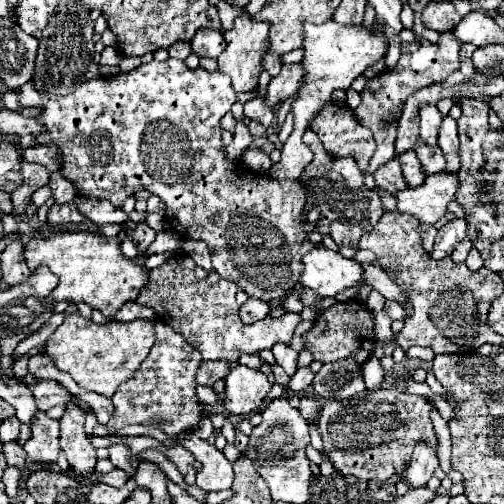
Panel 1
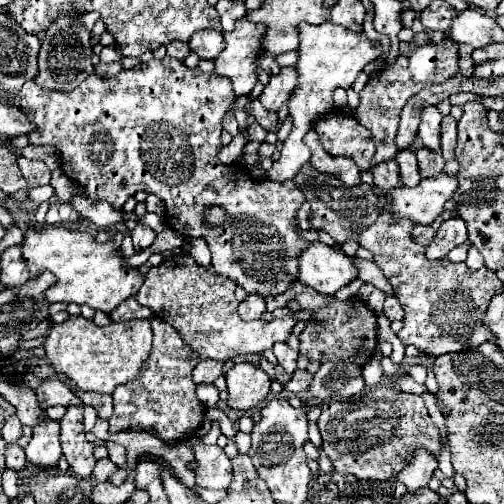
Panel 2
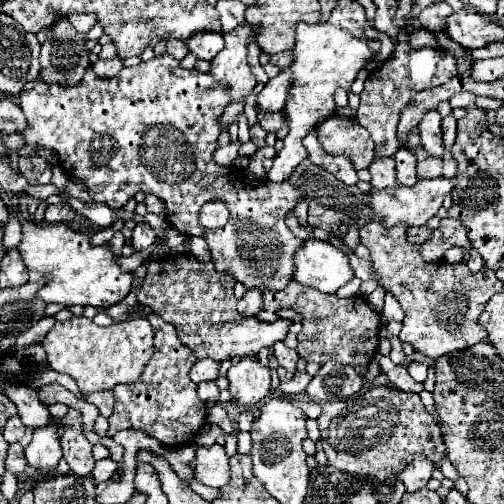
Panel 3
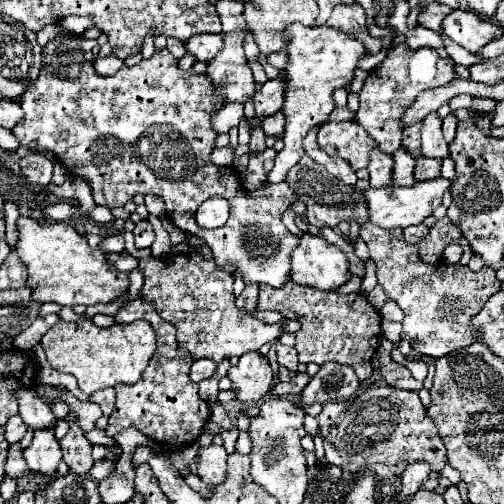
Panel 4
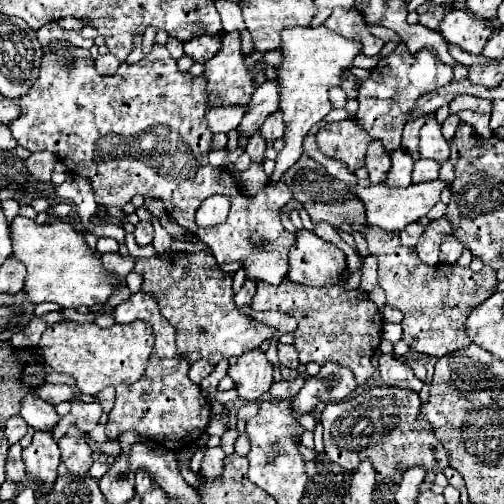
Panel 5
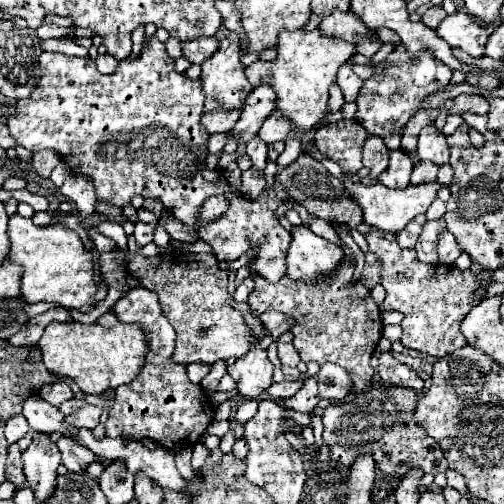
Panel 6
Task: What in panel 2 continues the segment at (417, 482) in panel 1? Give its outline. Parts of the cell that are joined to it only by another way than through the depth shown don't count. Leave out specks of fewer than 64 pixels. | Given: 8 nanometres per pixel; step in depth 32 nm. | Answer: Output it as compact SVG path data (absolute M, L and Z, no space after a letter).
M418 450L412 462L398 474L398 480L406 484L408 492L416 492L418 488L424 488L428 484L436 468L438 468L438 462L434 460L434 456L428 454L426 450Z

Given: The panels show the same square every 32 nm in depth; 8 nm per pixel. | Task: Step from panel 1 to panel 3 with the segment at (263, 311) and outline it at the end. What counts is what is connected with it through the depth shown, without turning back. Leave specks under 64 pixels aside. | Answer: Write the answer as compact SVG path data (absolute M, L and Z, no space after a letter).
M248 288L244 296L238 300L238 312L242 316L256 316L262 310L262 300L260 300L260 290L258 288Z

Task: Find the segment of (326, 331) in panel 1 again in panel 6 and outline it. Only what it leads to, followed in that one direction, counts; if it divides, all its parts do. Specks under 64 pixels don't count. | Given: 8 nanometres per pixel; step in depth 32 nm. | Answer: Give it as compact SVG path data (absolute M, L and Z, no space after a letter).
M348 256L342 258L334 272L318 276L314 284L306 284L304 280L294 282L286 276L282 276L276 284L264 280L262 276L254 276L254 282L256 288L248 298L250 308L258 312L276 310L292 316L294 326L290 332L294 334L294 346L302 360L316 360L320 364L334 362L342 366L352 376L352 392L362 392L370 386L374 374L370 358L382 334L382 314L370 296L370 288L362 284L362 278L354 282L354 264Z

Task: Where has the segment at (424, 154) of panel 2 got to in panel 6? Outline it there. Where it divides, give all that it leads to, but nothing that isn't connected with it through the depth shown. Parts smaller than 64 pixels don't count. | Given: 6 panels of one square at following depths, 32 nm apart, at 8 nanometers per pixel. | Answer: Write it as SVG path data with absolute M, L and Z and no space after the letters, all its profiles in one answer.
M418 162L412 172L412 184L428 184L434 182L438 174L438 166L432 162Z

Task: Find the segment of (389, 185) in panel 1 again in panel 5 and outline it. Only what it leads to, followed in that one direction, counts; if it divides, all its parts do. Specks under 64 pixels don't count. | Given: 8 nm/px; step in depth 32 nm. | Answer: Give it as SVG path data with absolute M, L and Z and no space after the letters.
M372 140L368 144L366 168L370 172L370 182L372 184L384 182L384 176L386 176L386 172L390 168L390 154L384 152L384 146L380 144L380 140Z

